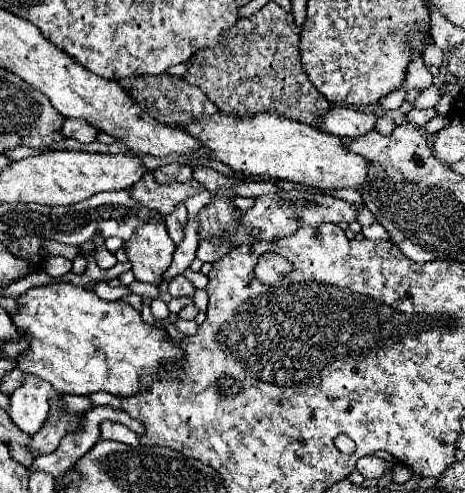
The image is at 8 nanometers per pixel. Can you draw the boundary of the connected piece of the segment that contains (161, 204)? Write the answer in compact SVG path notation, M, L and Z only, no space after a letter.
M146 174L138 184L134 184L128 192L138 198L138 202L142 202L144 206L160 212L160 214L170 214L178 204L184 204L190 196L202 192L204 186L198 184L196 180L184 182L184 184L166 184L166 186L158 186L154 182L152 174Z

